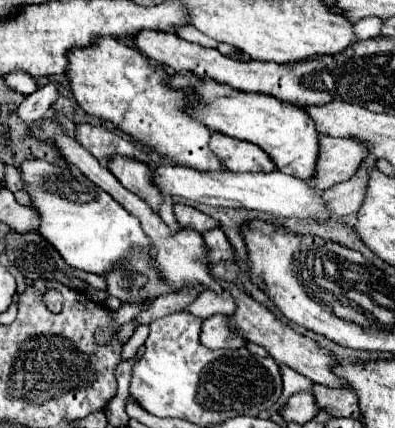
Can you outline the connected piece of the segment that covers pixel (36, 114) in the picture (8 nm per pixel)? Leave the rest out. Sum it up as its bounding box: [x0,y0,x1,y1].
[19,84,59,124]

